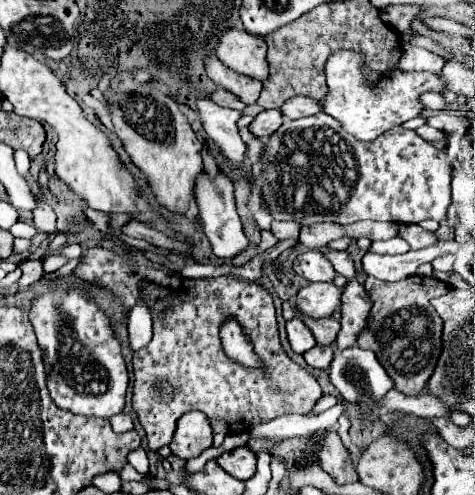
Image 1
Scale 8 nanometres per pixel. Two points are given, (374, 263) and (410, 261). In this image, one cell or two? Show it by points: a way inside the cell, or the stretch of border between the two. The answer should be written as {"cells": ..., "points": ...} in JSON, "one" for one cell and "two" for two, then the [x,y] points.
{"cells":"one","points":[[393,263]]}

